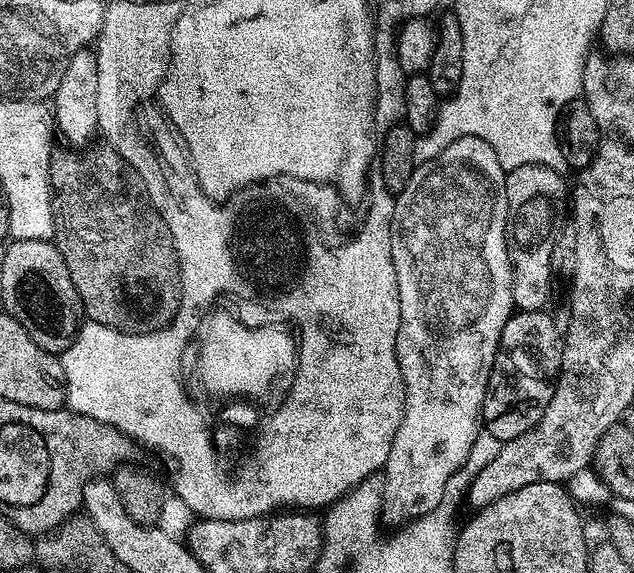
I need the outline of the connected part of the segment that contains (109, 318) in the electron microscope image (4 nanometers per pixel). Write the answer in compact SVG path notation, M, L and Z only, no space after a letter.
M101 146L101 148L90 147L85 147L83 150L70 150L74 152L56 150L52 153L50 182L54 193L52 206L56 217L56 231L54 233L56 249L59 250L66 262L67 279L71 280L72 285L78 290L80 301L84 307L84 315L91 323L101 324L131 336L157 332L165 328L167 324L171 324L173 318L178 314L178 310L182 310L182 302L184 301L185 268L183 259L179 257L174 243L175 235L172 233L171 223L165 218L163 212L159 212L158 206L155 205L156 199L153 199L152 192L146 186L146 182L142 182L142 174L138 174L138 170L134 170L130 165L125 164L124 159L113 148L107 146Z

